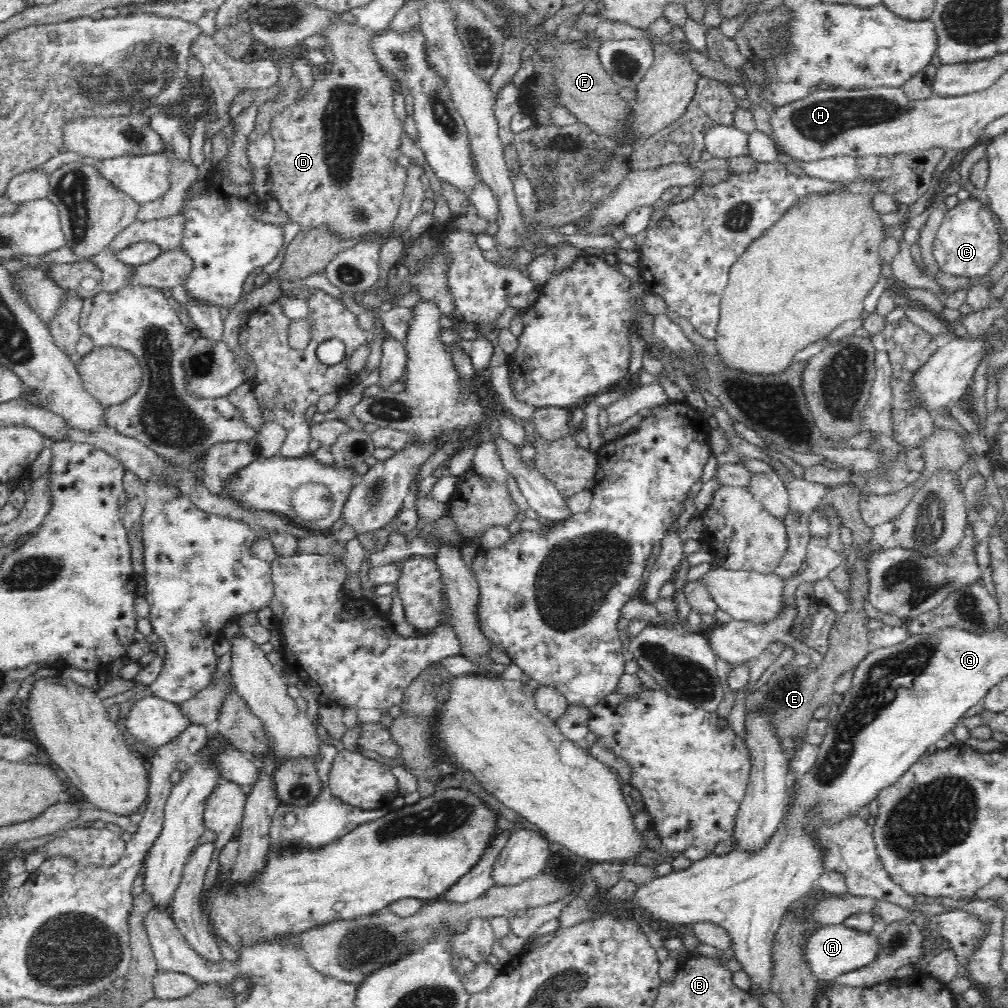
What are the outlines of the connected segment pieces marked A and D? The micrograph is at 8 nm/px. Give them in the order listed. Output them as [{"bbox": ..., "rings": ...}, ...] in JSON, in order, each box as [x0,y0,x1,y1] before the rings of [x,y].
[{"bbox":[803,924,879,982],"rings":[[[843,924],[815,927],[814,934],[810,934],[805,945],[803,955],[809,970],[817,979],[825,982],[832,982],[835,976],[869,965],[879,951],[877,931],[872,934],[864,934]]]},{"bbox":[268,22,406,240],"rings":[[[338,22],[322,34],[328,37],[328,46],[334,51],[334,64],[329,74],[316,78],[312,89],[304,98],[300,99],[298,103],[290,104],[280,115],[274,117],[270,130],[276,145],[273,158],[268,166],[272,180],[270,193],[279,202],[281,210],[286,212],[290,221],[296,222],[302,230],[310,230],[310,228],[324,225],[329,226],[335,234],[340,234],[344,237],[344,240],[382,237],[390,231],[395,219],[398,217],[405,187],[404,179],[406,178],[406,168],[398,164],[398,158],[401,155],[399,150],[400,140],[404,133],[404,125],[394,110],[394,80],[385,74],[376,59],[373,58],[369,38],[374,32],[370,32],[367,28],[360,28],[355,24]]]}]

